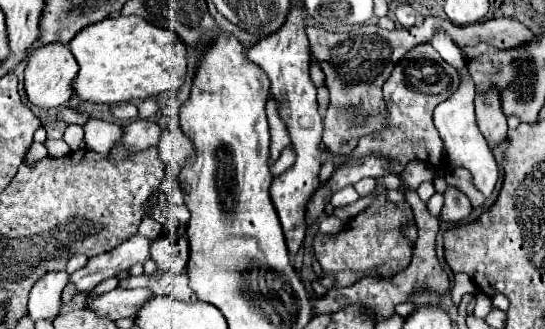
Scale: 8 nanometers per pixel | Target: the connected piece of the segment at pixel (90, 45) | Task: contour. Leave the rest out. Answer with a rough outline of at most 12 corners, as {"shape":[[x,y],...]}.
{"shape":[[141,17],[77,33],[75,95],[125,103],[185,83],[185,43]]}

